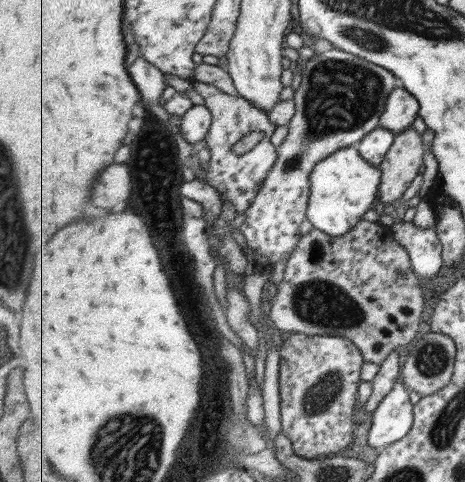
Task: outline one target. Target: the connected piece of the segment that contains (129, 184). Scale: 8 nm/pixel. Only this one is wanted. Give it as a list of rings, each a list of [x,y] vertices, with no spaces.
[[[124,162],[123,164],[113,164],[109,170],[103,170],[99,174],[99,178],[103,176],[103,180],[99,180],[99,188],[97,184],[93,186],[91,192],[91,204],[105,208],[107,212],[111,212],[117,204],[126,202],[129,204],[131,190],[133,190],[133,180],[131,180],[131,169]]]

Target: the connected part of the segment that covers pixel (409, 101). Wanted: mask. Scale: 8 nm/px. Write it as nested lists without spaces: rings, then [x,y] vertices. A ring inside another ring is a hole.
[[[399,85],[389,95],[387,108],[380,120],[380,126],[391,129],[398,134],[411,127],[417,115],[420,115],[418,97]]]

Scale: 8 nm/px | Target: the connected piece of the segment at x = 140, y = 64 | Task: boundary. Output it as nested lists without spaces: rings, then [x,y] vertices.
[[[139,57],[131,65],[129,71],[131,71],[132,79],[135,80],[135,84],[138,84],[139,91],[141,91],[143,104],[149,106],[149,104],[156,103],[161,99],[163,90],[167,88],[164,72],[161,72],[159,68],[143,57]]]

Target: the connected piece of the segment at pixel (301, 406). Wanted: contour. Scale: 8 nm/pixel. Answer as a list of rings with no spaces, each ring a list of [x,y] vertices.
[[[294,333],[279,344],[280,364],[280,403],[281,432],[294,444],[295,454],[303,458],[319,458],[336,455],[339,451],[349,453],[353,450],[355,438],[355,404],[357,392],[363,381],[362,373],[365,357],[355,341],[343,336],[305,335]]]

